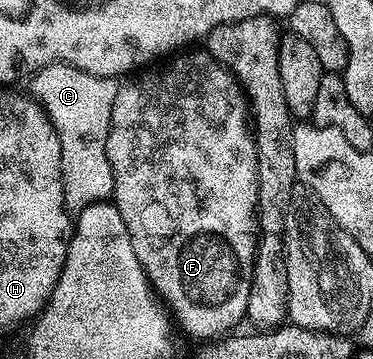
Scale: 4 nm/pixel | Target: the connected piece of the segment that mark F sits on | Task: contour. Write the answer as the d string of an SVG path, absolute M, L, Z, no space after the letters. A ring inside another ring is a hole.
M202 48L199 49L193 50L192 53L176 52L174 55L168 56L162 63L152 64L120 84L117 99L113 99L111 126L107 136L107 158L109 167L113 171L113 183L115 184L113 203L121 215L121 219L125 219L125 227L129 231L129 239L133 243L137 263L141 263L147 281L157 294L158 300L166 306L174 320L175 317L179 320L179 325L185 332L192 333L195 337L207 337L203 339L219 339L230 334L234 330L231 328L239 320L242 322L246 318L249 307L249 295L255 275L255 261L261 242L261 230L257 216L259 212L259 155L255 146L253 125L249 120L249 101L239 78L226 65L220 63L212 53L208 53Z

